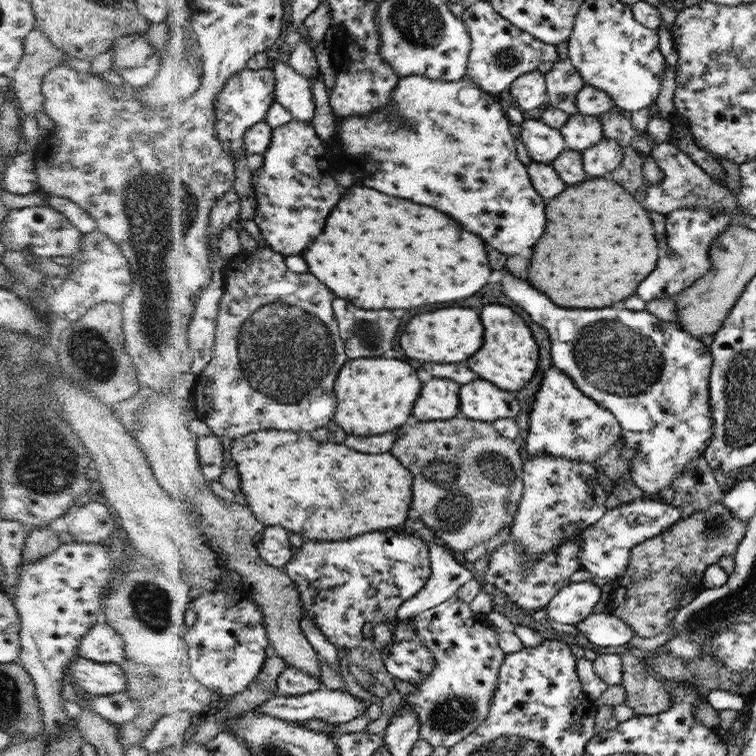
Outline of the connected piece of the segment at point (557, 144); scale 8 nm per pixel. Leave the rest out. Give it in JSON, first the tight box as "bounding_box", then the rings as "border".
{"bounding_box":[520,118,568,164],"border":[[[526,118],[520,126],[521,140],[536,162],[550,164],[568,149],[563,133],[538,118]]]}

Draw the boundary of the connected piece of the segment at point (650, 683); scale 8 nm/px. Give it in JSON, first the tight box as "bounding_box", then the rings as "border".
{"bounding_box":[621,650,672,715],"border":[[[629,650],[621,652],[623,678],[622,687],[626,691],[625,705],[635,708],[636,715],[660,714],[672,708],[672,692],[664,686],[657,675],[649,673]]]}

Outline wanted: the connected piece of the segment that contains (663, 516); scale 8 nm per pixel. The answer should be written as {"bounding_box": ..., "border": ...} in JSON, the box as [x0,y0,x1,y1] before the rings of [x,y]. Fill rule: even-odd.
{"bounding_box":[580,498,683,580],"border":[[[649,498],[622,503],[612,509],[606,509],[604,516],[580,532],[582,568],[592,572],[598,578],[615,580],[622,576],[629,562],[630,550],[647,538],[666,532],[683,515],[681,508]]]}

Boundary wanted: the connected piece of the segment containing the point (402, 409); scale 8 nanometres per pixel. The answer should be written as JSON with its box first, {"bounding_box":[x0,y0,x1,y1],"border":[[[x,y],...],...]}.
{"bounding_box":[336,358,422,436],"border":[[[360,358],[347,364],[336,384],[336,392],[340,394],[340,414],[336,414],[336,422],[344,430],[358,436],[374,436],[413,421],[422,382],[412,364],[398,358]]]}

